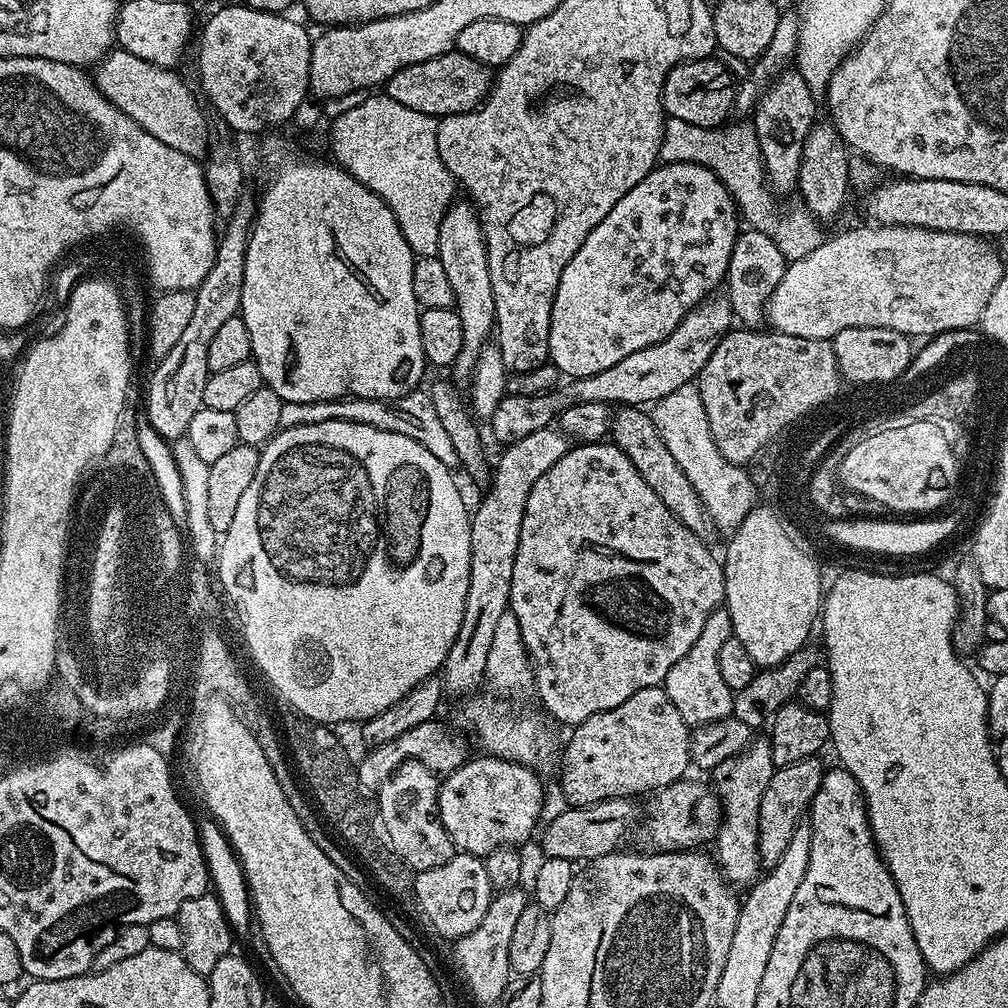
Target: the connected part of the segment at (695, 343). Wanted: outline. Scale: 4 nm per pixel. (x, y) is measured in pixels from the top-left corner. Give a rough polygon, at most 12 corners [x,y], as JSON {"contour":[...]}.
{"contour":[[713,294],[669,336],[547,394],[505,395],[488,419],[507,446],[578,402],[657,404],[693,383],[733,331]]}

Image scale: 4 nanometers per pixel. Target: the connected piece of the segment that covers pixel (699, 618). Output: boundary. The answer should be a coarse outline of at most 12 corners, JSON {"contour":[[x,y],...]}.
{"contour":[[611,442],[530,490],[510,611],[567,726],[661,687],[723,563]]}

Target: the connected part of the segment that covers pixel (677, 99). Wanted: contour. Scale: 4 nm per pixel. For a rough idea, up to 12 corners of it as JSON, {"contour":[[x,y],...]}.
{"contour":[[685,60],[668,71],[662,108],[703,128],[734,112],[726,65]]}

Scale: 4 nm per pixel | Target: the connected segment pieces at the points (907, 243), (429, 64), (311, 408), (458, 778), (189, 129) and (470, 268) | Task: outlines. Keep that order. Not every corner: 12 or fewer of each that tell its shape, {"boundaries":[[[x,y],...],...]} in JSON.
{"boundaries":[[[897,224],[829,235],[768,299],[782,334],[971,329],[991,239]],[[453,50],[406,66],[386,95],[443,118],[480,107],[489,65]],[[427,391],[394,400],[284,402],[281,428],[358,422],[419,442],[447,468],[456,450]],[[487,754],[442,782],[453,849],[483,858],[542,824],[533,769]],[[116,46],[94,83],[146,134],[203,157],[208,120],[171,68]],[[471,199],[449,203],[436,256],[454,289],[467,381],[496,326],[484,226]]]}

